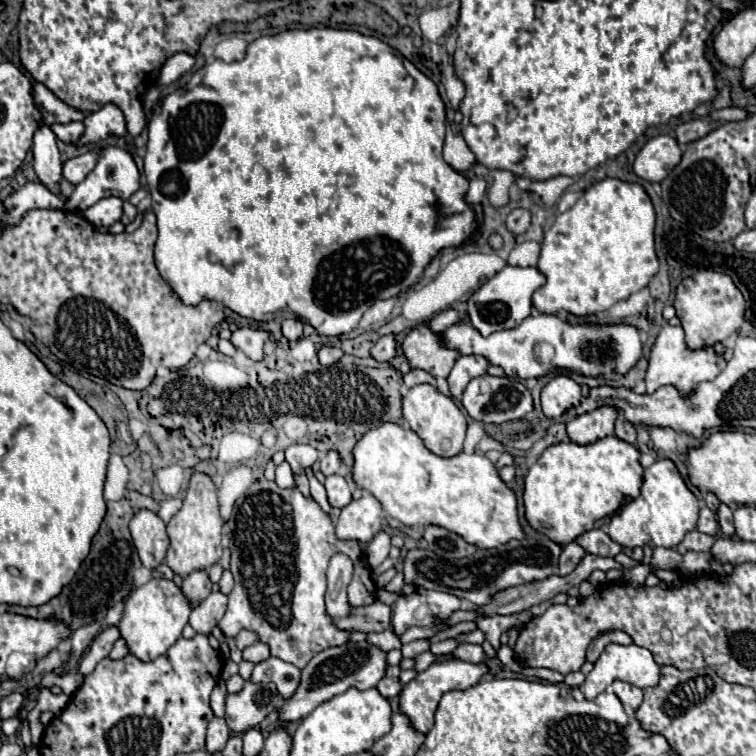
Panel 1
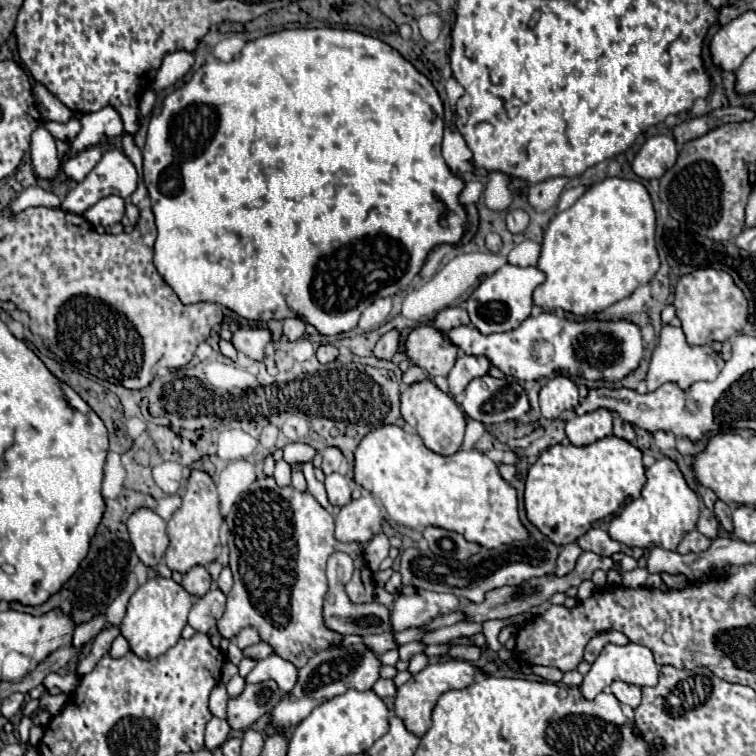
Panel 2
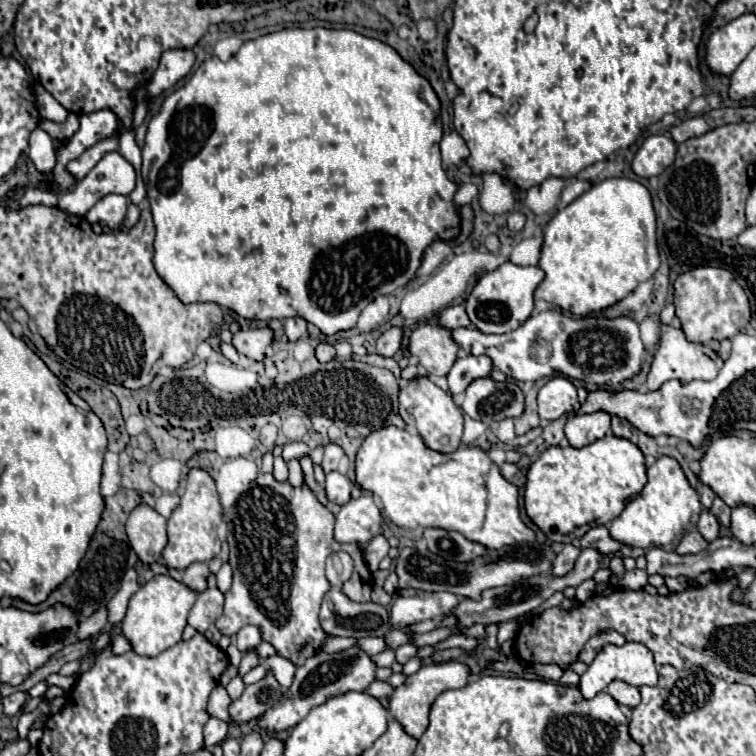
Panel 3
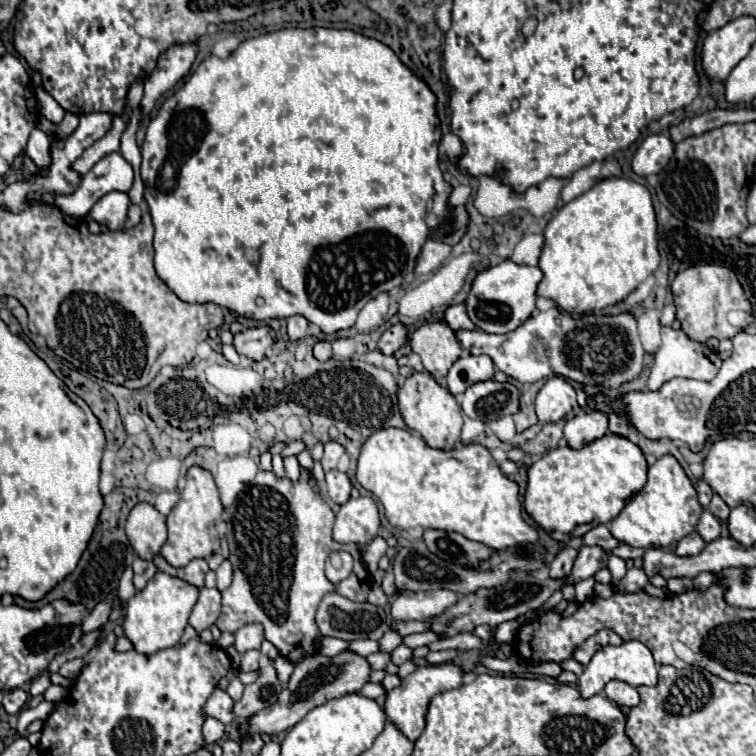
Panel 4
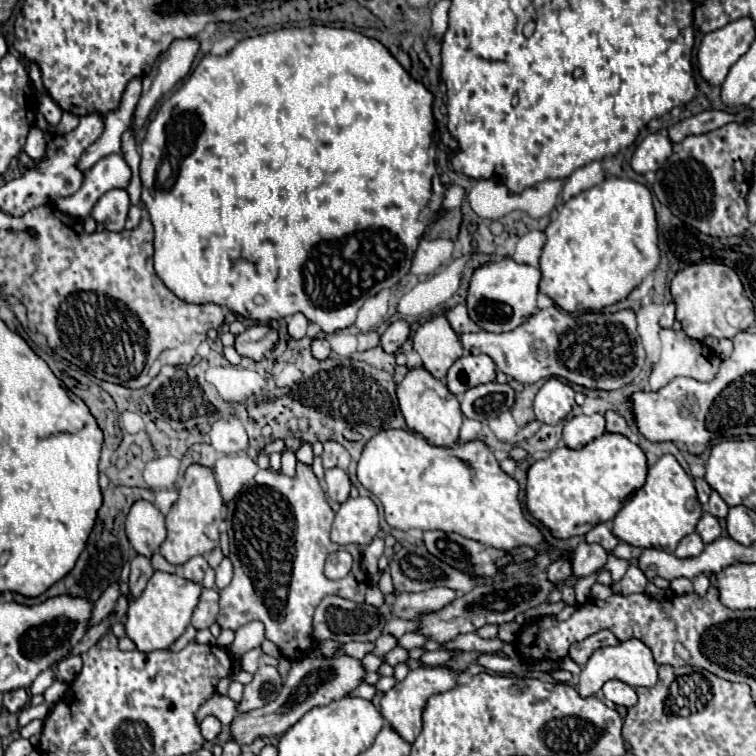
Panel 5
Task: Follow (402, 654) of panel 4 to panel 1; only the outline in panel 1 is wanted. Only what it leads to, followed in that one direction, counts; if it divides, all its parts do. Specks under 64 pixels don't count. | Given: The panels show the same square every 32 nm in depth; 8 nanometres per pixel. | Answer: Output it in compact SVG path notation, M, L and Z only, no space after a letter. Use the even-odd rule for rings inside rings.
M414 640L414 642L402 646L402 658L414 658L414 656L426 652L428 648L430 648L428 640Z

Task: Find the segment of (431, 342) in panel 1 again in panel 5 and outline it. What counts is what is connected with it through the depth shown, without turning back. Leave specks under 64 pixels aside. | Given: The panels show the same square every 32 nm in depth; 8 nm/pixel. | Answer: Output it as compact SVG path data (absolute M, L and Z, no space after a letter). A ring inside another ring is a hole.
M436 316L414 332L414 350L420 354L424 368L438 380L444 380L448 368L464 354L446 316Z

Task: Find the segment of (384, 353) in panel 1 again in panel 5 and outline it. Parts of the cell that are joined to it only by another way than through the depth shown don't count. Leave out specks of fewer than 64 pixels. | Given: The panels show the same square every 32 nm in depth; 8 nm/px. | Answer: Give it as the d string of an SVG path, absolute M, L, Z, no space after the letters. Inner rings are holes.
M396 320L396 322L392 322L392 324L386 328L386 332L382 334L380 346L382 346L386 352L394 354L394 352L398 352L398 348L408 340L408 336L410 336L410 324L408 324L406 320Z

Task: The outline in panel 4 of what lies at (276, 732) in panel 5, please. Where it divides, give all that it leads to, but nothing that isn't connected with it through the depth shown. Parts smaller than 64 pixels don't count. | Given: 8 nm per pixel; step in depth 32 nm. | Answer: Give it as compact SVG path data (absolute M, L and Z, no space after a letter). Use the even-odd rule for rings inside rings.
M348 650L340 652L338 656L324 656L324 654L314 654L304 658L300 664L294 664L294 672L288 680L288 684L284 686L284 690L280 692L278 700L274 704L270 704L268 708L252 714L246 722L248 722L248 734L244 738L252 738L254 734L266 734L266 736L274 736L280 732L290 730L294 724L298 724L312 708L326 704L328 700L340 698L344 694L352 694L356 690L360 690L370 676L370 666L366 662L366 658L356 656Z

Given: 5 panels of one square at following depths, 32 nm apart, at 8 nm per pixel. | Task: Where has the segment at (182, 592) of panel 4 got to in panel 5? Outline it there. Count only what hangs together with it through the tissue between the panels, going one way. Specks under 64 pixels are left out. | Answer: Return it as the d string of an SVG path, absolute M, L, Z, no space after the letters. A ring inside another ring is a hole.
M154 572L152 578L148 580L148 586L140 594L140 598L130 602L130 608L126 614L128 638L142 652L168 648L170 644L174 644L182 636L182 632L190 624L190 618L192 618L192 612L198 604L200 592L202 592L202 584L196 584L192 580L184 580L178 574Z

